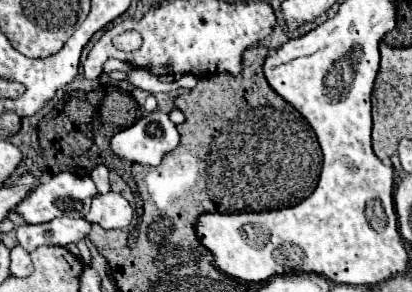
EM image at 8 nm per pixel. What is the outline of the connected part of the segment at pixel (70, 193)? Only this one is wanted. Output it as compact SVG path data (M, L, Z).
M60 172L52 180L40 184L36 190L32 190L18 206L16 212L28 222L28 224L42 224L50 222L58 216L68 216L68 218L84 218L90 210L92 200L98 196L98 188L92 182L90 176L80 178L72 172Z

